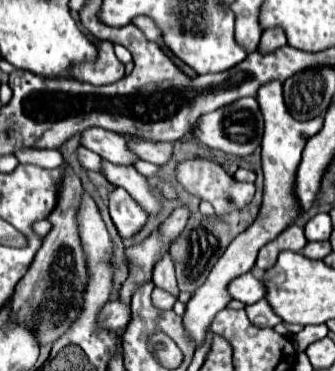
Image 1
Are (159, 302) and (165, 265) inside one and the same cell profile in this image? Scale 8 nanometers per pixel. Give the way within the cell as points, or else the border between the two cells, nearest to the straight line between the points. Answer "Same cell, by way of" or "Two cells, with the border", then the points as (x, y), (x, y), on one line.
Two cells, with the border (155, 287), (167, 290), (167, 293), (172, 293), (175, 297), (177, 297)

